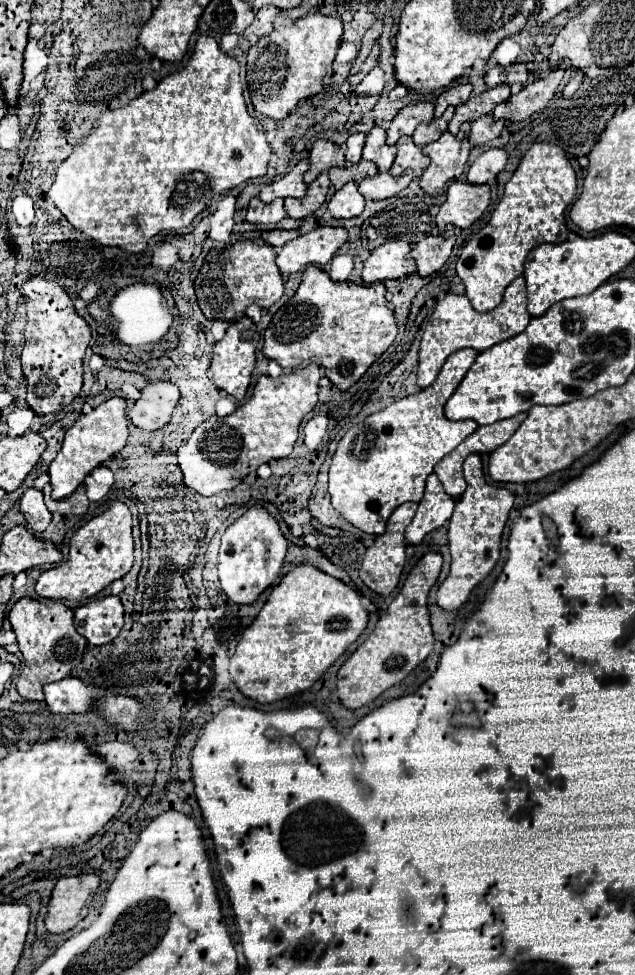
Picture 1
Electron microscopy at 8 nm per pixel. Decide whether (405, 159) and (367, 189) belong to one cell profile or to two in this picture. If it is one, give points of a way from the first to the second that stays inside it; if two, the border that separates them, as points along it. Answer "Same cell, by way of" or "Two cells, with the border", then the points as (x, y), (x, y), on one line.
Two cells, with the border (389, 172), (392, 176), (395, 177), (401, 176), (407, 170), (415, 171), (417, 173)

